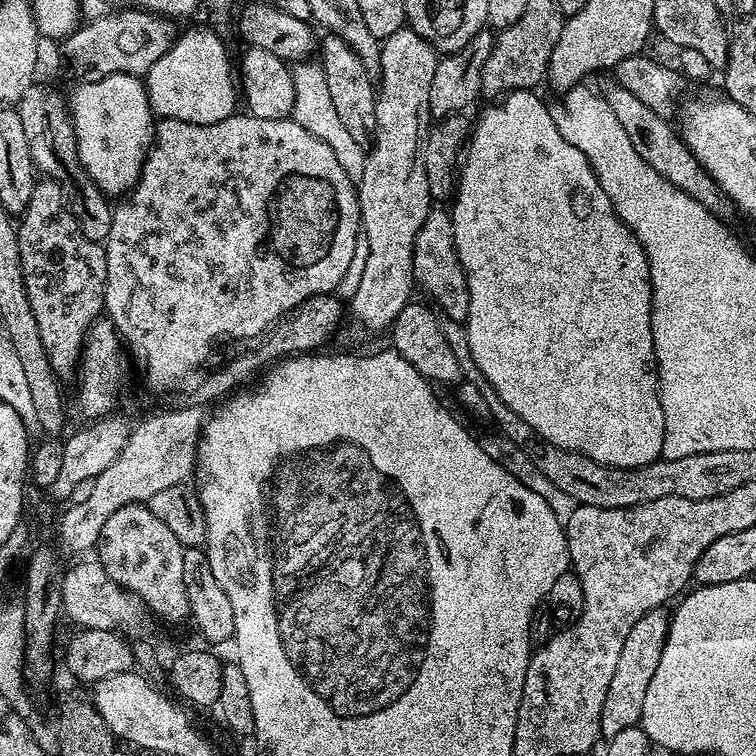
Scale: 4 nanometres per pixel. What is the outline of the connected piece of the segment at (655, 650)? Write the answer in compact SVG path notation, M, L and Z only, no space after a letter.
M655 608L642 614L642 618L634 622L630 634L626 634L622 654L618 657L618 670L614 670L614 678L610 678L610 690L606 690L606 702L602 702L601 737L610 738L621 730L630 730L639 725L646 690L654 679L654 670L658 670L662 648L666 646L669 619L669 613L664 608Z

